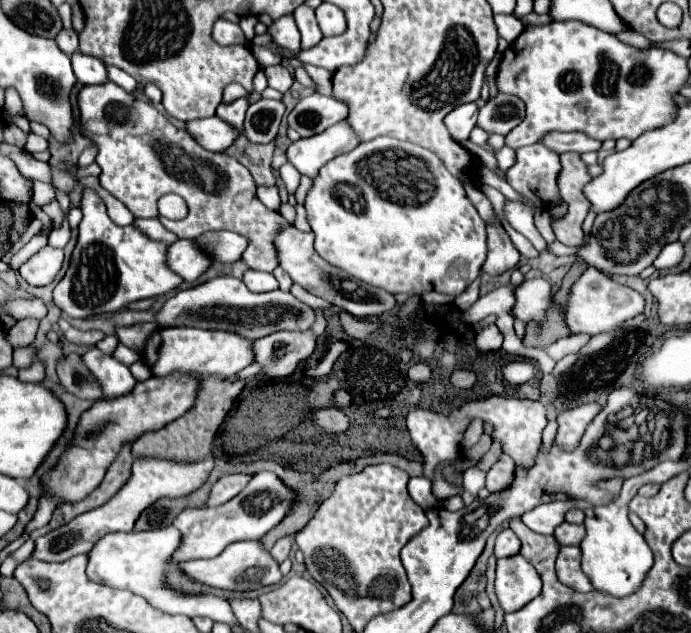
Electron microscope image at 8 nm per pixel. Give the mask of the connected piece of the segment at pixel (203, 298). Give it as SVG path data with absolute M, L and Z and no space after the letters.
M218 276L194 288L180 290L156 316L158 326L196 326L206 330L228 330L248 340L264 338L276 330L308 330L314 324L314 310L296 300L290 292L250 292L240 278Z

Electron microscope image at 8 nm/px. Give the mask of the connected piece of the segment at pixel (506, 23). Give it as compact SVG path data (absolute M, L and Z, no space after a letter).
M494 14L494 22L498 28L498 34L506 42L514 42L520 36L520 32L524 30L522 20L518 20L514 14Z

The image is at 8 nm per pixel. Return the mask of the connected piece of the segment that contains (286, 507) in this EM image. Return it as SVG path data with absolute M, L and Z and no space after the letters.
M258 472L238 496L218 508L184 508L174 522L174 526L182 532L182 546L174 554L172 562L214 558L232 542L260 540L268 530L284 520L294 502L296 494L274 472Z

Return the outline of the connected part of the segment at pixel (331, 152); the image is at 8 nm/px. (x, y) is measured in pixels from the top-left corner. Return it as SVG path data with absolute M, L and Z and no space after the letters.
M340 122L336 126L330 126L322 134L300 138L290 144L288 148L288 160L298 168L300 174L316 176L318 170L330 160L336 158L360 144L360 138L352 130L348 122Z

